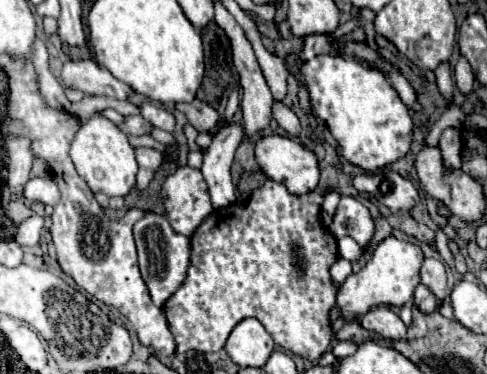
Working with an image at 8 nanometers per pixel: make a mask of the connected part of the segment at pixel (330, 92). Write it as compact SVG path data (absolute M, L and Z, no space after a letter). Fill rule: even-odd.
M324 54L324 56L316 56L308 62L304 62L302 64L302 76L306 80L306 86L310 92L310 102L312 102L316 116L326 122L330 134L334 136L334 140L342 148L342 156L348 162L352 162L352 164L368 170L368 172L374 172L386 164L396 162L398 158L402 158L410 150L410 144L412 144L410 112L402 104L398 94L392 90L392 86L384 80L382 72L376 72L374 68L366 68L354 60L344 60L342 56Z

